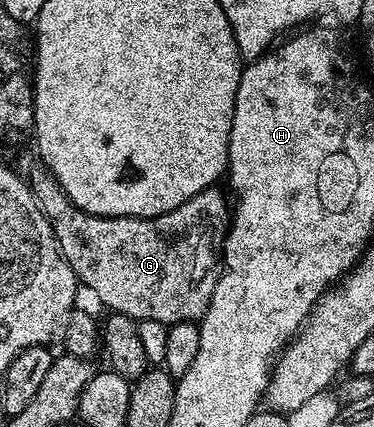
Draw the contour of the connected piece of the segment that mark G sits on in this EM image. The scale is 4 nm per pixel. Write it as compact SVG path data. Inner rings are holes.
M39 168L29 178L29 185L31 195L37 200L41 212L51 221L51 230L55 233L63 259L69 264L69 268L73 268L76 279L82 285L84 282L108 306L108 311L128 314L139 322L157 320L168 327L176 326L178 322L202 319L213 296L215 281L219 278L223 241L227 238L227 228L231 224L231 210L226 193L223 195L219 188L202 190L197 192L197 196L185 200L181 208L156 218L106 218L87 214L77 208L45 168Z

